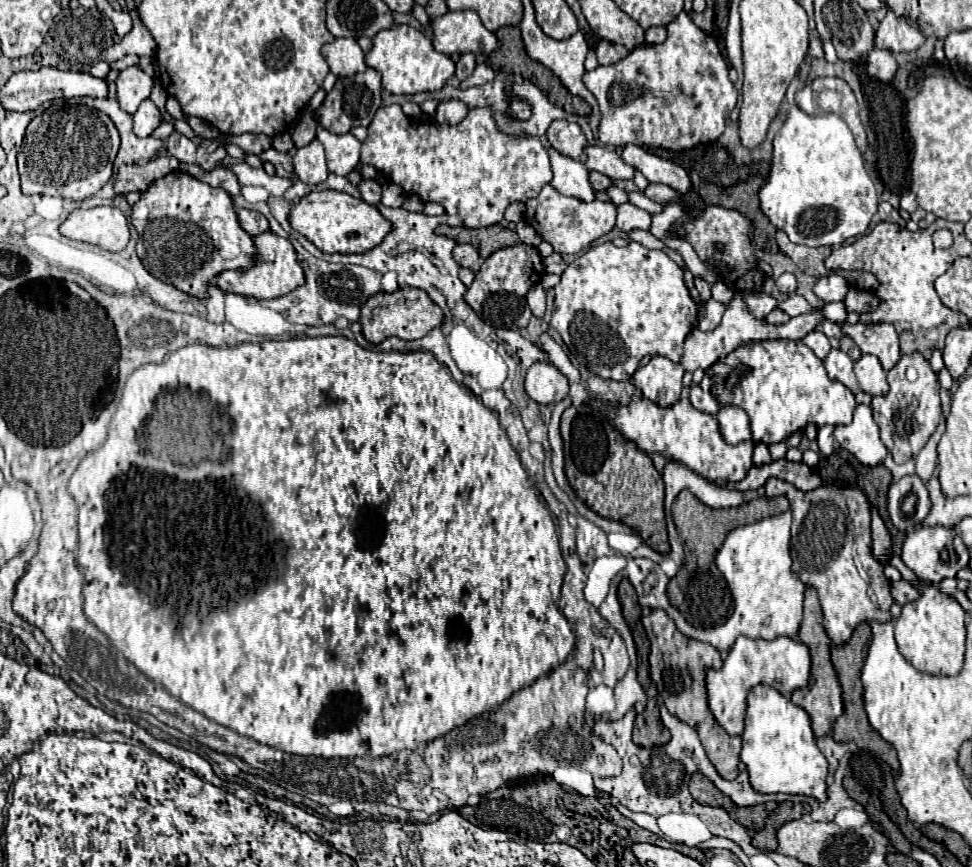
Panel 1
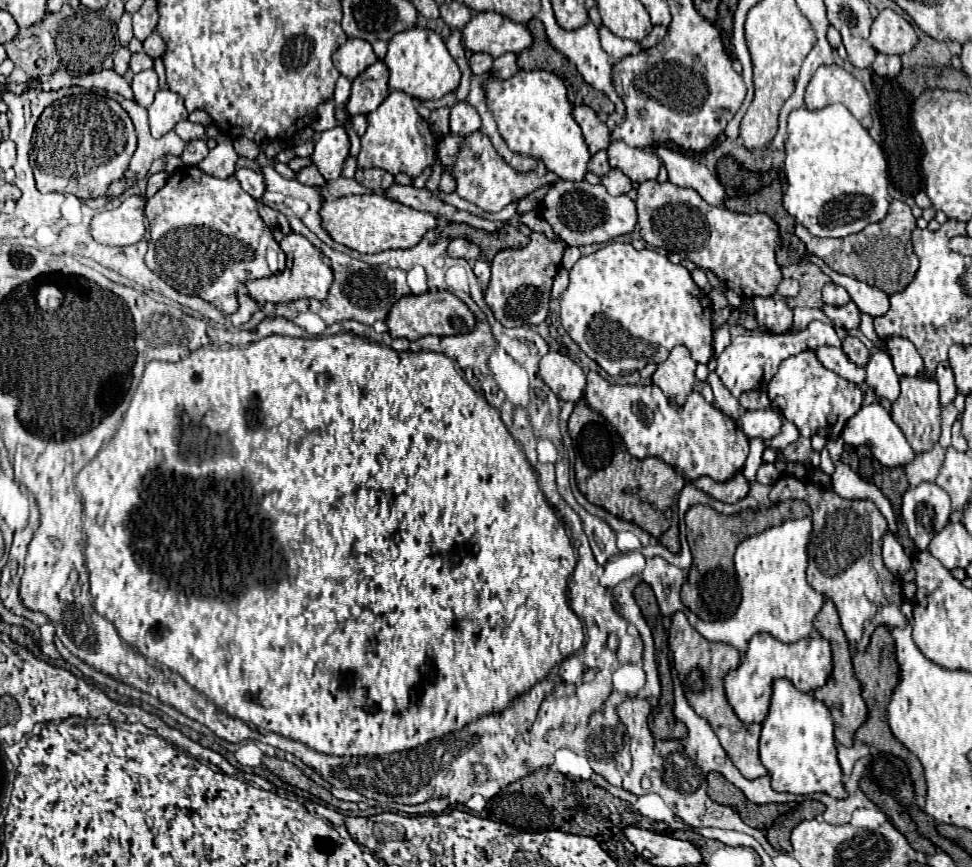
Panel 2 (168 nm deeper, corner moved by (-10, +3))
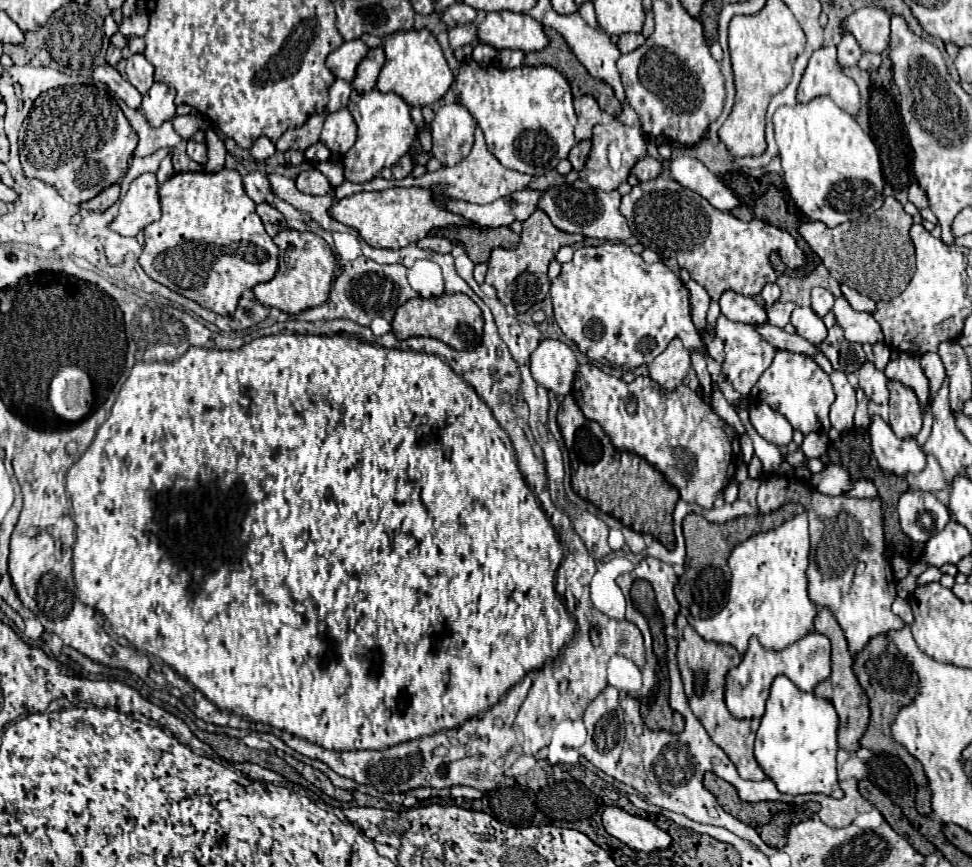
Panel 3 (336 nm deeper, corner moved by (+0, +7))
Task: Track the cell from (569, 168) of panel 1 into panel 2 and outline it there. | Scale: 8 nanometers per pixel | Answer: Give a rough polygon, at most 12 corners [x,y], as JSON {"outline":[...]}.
{"outline":[[489,77],[511,151],[583,181],[591,153],[561,77]]}

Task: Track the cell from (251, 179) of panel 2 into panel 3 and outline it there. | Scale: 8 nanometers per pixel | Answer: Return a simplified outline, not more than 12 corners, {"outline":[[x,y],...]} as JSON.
{"outline":[[259,171],[243,177],[243,187],[255,203],[271,193],[267,177]]}

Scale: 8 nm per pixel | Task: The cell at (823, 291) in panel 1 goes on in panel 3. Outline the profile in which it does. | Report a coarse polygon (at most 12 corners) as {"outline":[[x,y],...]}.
{"outline":[[815,287],[811,291],[811,309],[819,317],[831,311],[833,293]]}

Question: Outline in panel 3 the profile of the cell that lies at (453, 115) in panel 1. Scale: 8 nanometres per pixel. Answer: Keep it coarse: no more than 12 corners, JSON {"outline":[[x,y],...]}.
{"outline":[[443,105],[431,123],[433,157],[461,163],[473,147],[473,115]]}

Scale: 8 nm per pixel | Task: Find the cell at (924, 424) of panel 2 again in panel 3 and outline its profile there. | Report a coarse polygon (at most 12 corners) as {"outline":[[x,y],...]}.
{"outline":[[889,381],[889,425],[899,439],[921,431],[915,391]]}

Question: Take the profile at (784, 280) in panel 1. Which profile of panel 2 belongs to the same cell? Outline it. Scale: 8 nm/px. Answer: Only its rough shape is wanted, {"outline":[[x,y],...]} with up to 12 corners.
{"outline":[[783,279],[777,287],[781,297],[797,297],[799,283]]}

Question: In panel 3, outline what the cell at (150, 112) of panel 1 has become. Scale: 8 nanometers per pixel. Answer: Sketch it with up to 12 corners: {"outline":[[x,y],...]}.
{"outline":[[155,83],[141,103],[149,127],[175,117],[175,89]]}

